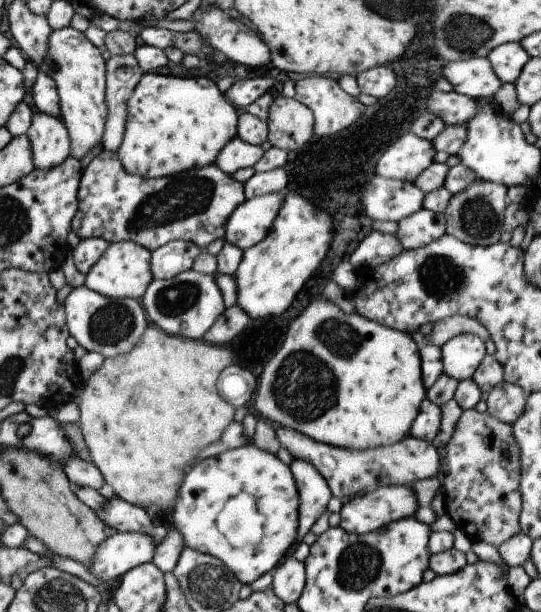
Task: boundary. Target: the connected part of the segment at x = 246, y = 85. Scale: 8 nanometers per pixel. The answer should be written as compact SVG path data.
M245 78L239 80L227 91L224 91L229 102L235 106L238 113L247 112L259 96L265 93L274 93L273 86L277 85L273 78Z

